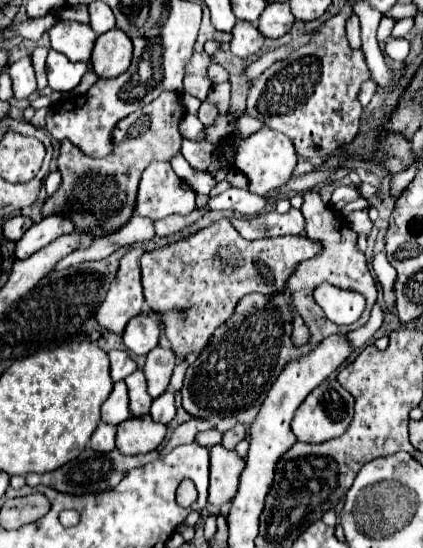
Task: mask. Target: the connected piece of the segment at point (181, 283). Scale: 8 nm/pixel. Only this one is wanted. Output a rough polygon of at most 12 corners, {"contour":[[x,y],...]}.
{"contour":[[227,219],[143,253],[177,359],[241,297],[279,291],[319,245],[243,239]]}

